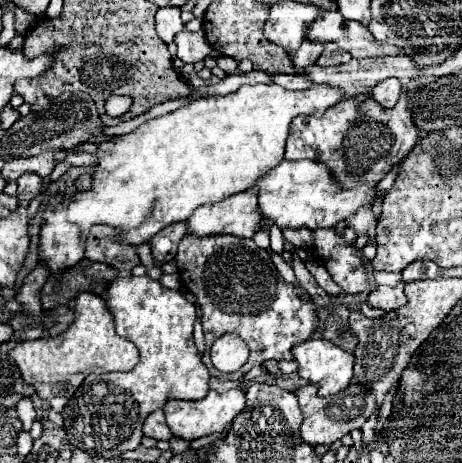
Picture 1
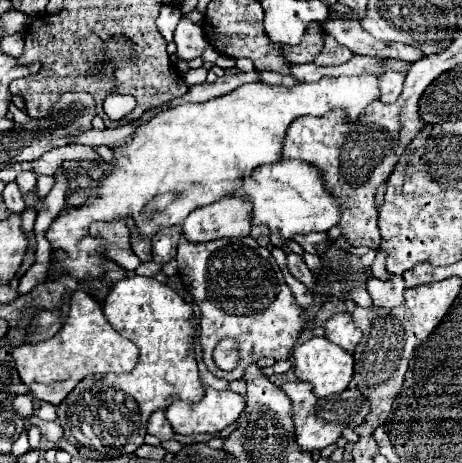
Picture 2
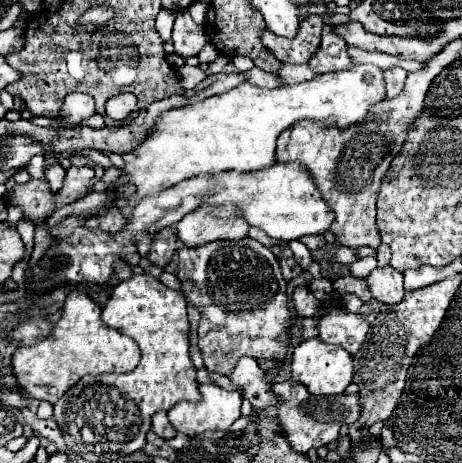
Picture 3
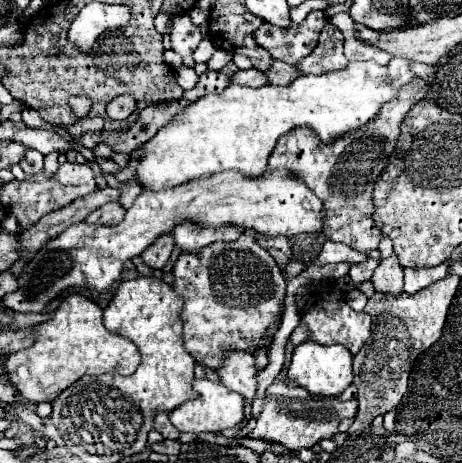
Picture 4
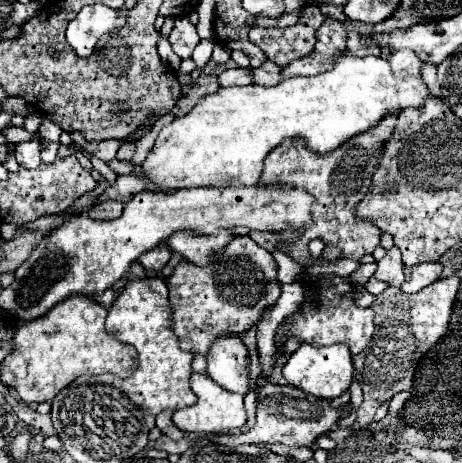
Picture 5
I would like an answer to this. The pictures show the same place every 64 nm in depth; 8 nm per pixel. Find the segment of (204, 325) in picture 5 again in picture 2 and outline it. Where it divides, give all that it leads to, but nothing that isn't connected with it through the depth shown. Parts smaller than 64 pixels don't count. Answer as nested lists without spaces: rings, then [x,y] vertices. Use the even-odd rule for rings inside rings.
[[[252,236],[202,244],[180,240],[176,260],[180,266],[180,278],[196,292],[194,302],[200,308],[200,346],[204,352],[204,364],[214,376],[238,380],[244,368],[260,358],[290,358],[294,342],[304,326],[304,310],[296,304],[268,248],[260,246]],[[224,338],[236,340],[240,354],[238,366],[230,372],[220,370],[212,358],[216,342]]]

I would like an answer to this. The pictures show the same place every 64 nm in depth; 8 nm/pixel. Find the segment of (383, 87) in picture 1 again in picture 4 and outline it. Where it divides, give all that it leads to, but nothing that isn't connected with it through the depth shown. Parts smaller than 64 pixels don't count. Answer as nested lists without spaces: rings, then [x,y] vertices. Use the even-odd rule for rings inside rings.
[[[394,56],[388,64],[388,74],[394,82],[394,86],[402,86],[402,84],[408,84],[416,74],[410,70],[410,60],[404,58],[404,56]]]

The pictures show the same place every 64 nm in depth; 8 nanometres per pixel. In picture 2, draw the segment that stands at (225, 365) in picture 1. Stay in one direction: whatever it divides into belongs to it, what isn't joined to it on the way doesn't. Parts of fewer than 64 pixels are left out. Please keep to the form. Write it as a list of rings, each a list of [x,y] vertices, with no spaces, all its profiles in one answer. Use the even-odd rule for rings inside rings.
[[[222,340],[220,346],[216,346],[216,350],[214,350],[214,360],[216,360],[216,366],[220,366],[224,370],[234,368],[238,362],[236,342],[234,340]]]

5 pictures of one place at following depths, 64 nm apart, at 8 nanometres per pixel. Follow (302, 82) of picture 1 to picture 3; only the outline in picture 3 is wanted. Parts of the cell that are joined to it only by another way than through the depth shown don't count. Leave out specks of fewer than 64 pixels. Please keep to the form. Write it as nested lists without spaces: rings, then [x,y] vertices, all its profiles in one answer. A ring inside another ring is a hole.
[[[256,66],[252,70],[248,70],[248,72],[244,72],[244,76],[246,76],[246,82],[256,84],[260,88],[278,88],[280,86],[276,74],[268,74],[268,72],[264,72],[264,70],[256,68]]]

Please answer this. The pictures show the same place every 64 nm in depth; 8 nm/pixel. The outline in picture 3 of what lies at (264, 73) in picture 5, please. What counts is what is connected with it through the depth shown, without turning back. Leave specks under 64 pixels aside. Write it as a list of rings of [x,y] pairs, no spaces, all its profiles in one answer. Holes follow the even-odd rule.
[[[282,64],[276,76],[280,78],[282,86],[292,86],[302,80],[310,80],[316,72],[308,64]]]

